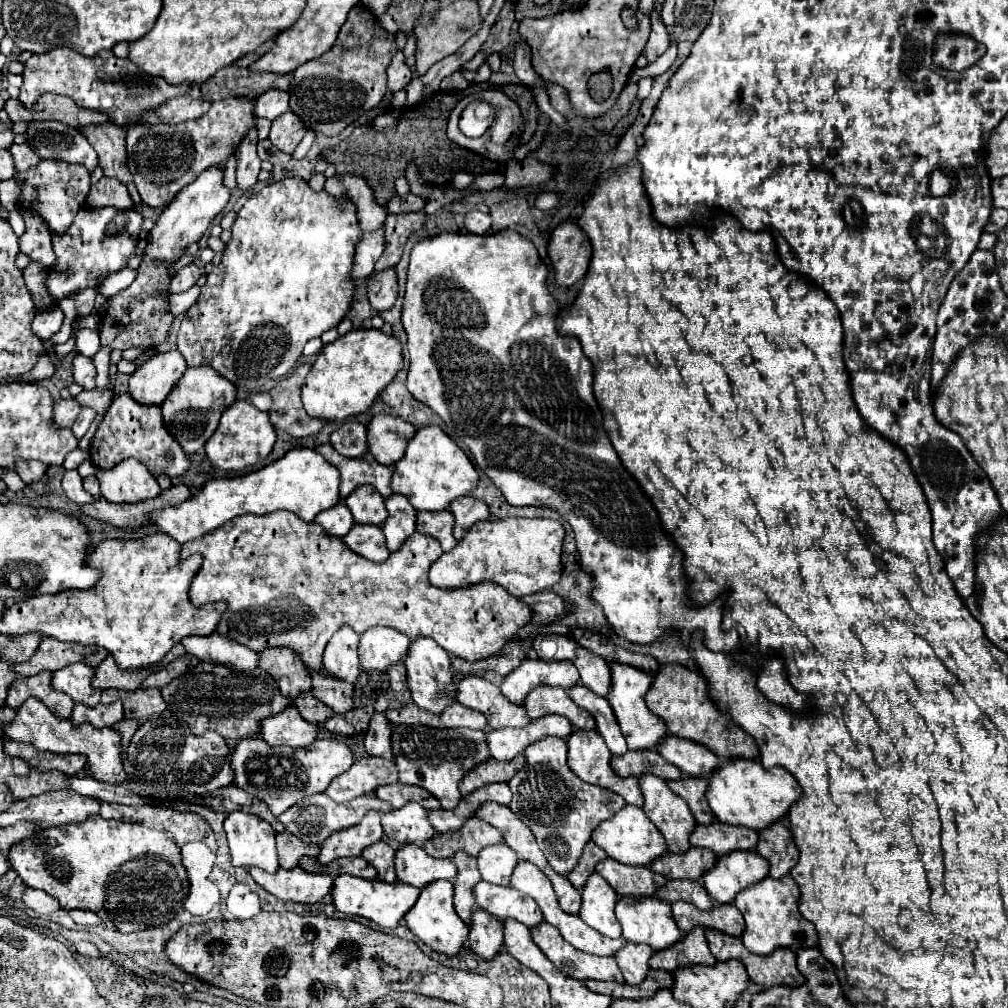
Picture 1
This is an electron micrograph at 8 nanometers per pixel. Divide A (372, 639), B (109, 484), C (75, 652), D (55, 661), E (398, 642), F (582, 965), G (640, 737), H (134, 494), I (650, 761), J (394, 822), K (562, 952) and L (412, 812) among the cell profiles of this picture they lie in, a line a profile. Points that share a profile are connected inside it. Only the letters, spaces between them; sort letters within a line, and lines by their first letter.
A E
B H
C D
F K
G
I
J L

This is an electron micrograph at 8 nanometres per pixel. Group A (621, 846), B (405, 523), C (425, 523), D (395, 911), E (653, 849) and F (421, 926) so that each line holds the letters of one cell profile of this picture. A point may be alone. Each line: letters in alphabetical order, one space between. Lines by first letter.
A E
B
C
D
F

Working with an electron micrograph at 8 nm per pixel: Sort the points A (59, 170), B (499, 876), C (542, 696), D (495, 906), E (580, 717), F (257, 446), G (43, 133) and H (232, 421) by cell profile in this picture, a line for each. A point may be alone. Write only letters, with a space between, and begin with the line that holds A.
A
B
C E
D
F H
G

